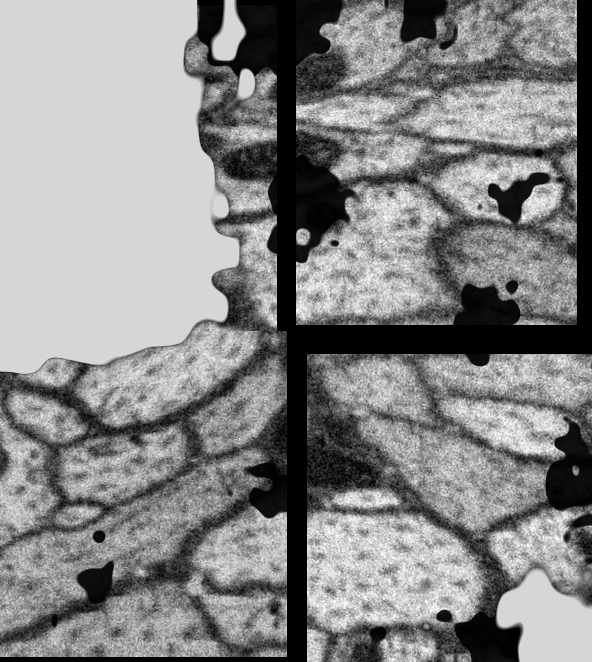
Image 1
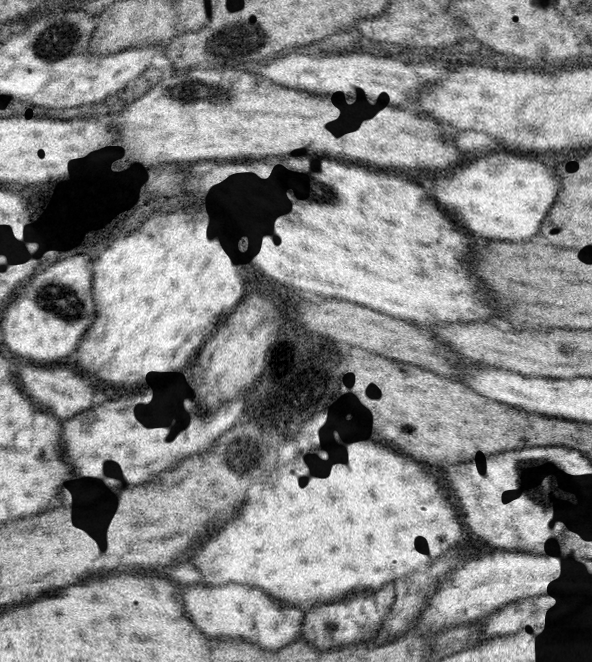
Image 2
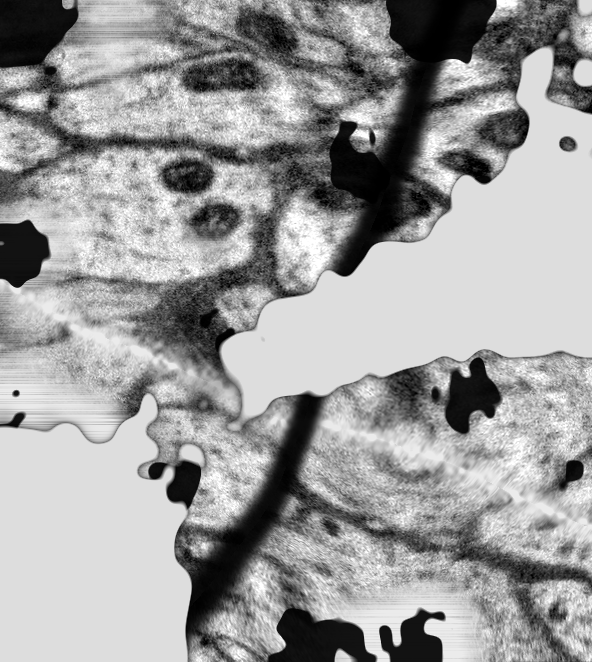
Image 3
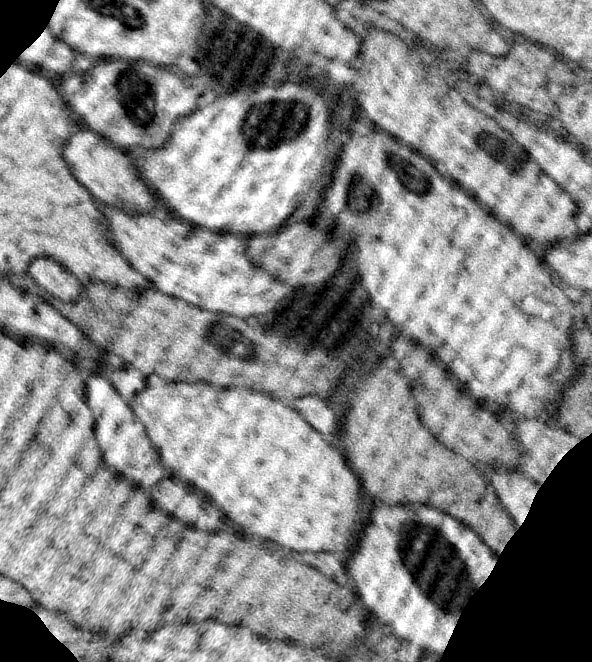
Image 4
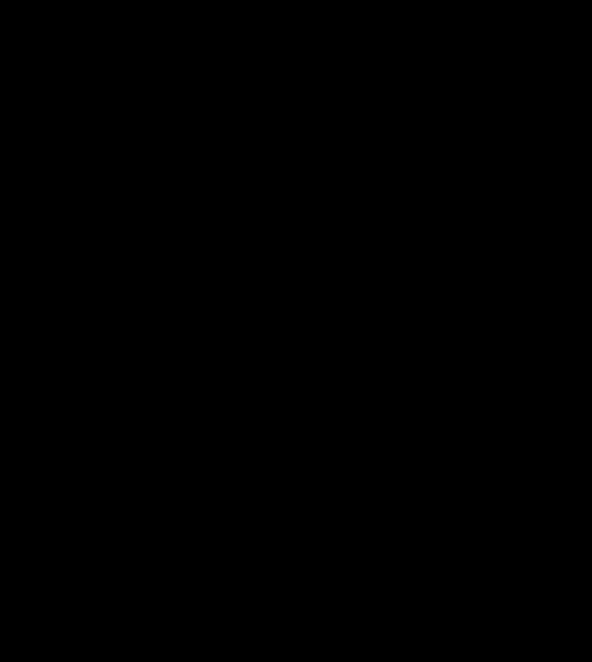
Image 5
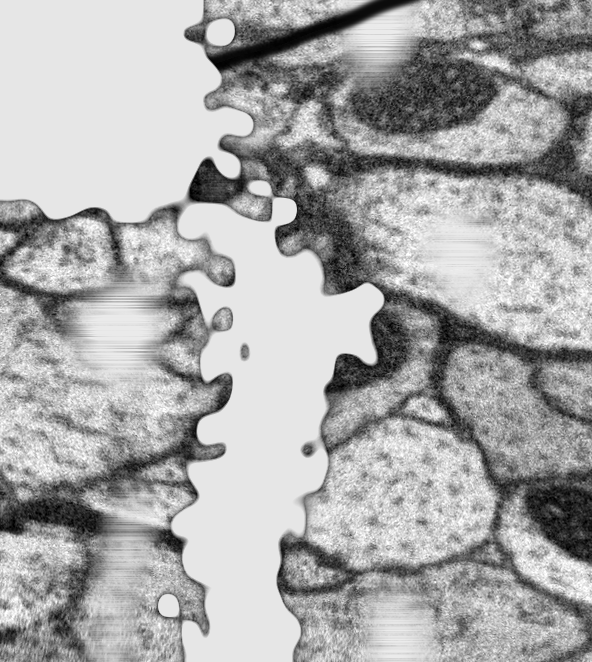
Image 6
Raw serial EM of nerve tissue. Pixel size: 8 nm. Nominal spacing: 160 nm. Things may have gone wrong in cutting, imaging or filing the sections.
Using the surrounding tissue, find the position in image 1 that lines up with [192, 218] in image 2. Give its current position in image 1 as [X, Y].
[238, 277]

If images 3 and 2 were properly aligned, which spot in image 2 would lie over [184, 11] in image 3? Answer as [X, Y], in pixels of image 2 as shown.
[312, 37]

